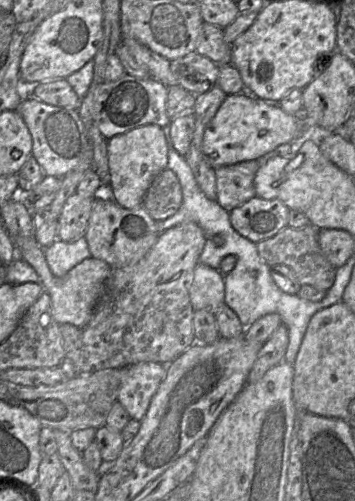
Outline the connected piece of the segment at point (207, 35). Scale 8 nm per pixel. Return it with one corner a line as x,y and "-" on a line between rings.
203,22
195,51
217,65
231,64
231,46
224,40
224,29
218,26

